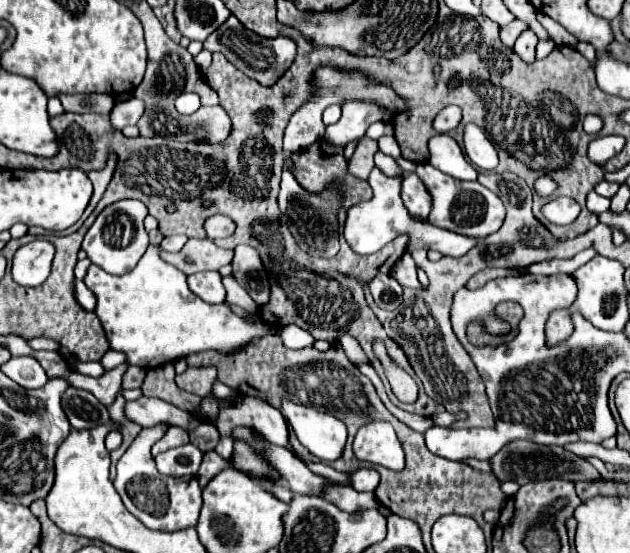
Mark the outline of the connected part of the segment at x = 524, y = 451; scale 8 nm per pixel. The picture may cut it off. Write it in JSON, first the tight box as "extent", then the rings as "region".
{"extent":[491,440,601,484],"region":[[[515,440],[501,448],[493,458],[491,458],[491,470],[495,476],[505,482],[513,480],[517,484],[527,484],[533,480],[545,480],[545,478],[563,478],[569,482],[579,482],[579,480],[601,480],[601,474],[597,468],[593,468],[585,458],[567,452],[563,446],[537,446],[531,440]]]}

